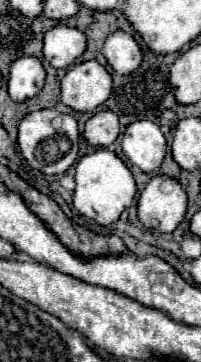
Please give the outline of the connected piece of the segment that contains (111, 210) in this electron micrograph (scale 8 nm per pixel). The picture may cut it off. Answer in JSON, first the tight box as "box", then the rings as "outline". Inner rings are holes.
{"box":[74,148,136,226],"outline":[[[100,148],[92,154],[86,154],[76,164],[76,190],[74,190],[74,208],[94,222],[108,226],[120,218],[120,214],[132,206],[136,196],[136,182],[126,168],[126,164],[108,148]]]}

